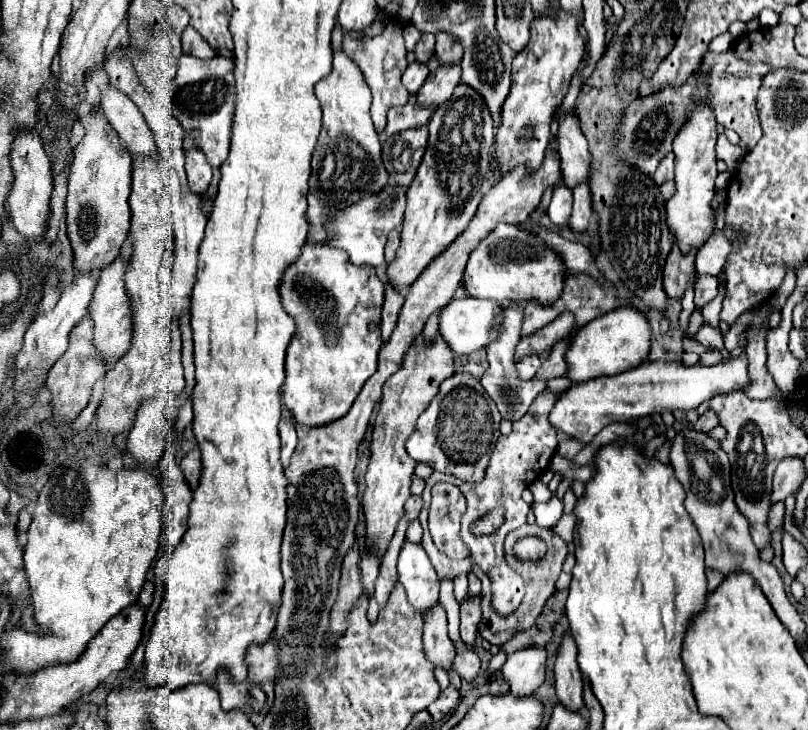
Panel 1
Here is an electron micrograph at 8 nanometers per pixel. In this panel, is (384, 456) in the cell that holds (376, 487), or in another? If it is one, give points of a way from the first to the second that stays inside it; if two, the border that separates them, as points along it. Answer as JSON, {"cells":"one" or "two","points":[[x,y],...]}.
{"cells":"one","points":[[385,473]]}

